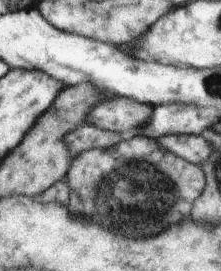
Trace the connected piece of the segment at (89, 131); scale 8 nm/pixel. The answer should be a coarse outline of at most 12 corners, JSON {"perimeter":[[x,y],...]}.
{"perimeter":[[83,124],[65,140],[72,158],[121,143],[115,131]]}

